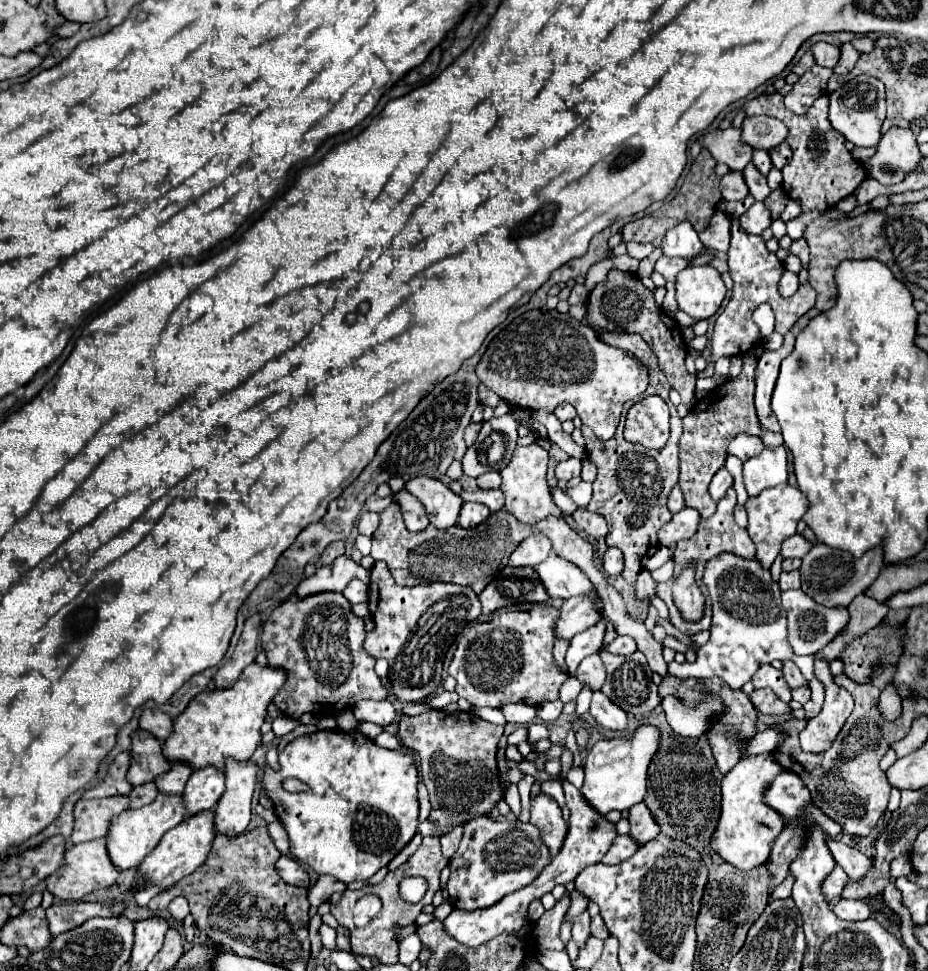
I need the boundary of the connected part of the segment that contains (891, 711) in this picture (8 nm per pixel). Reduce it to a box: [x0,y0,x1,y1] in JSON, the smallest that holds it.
[878,685,902,721]

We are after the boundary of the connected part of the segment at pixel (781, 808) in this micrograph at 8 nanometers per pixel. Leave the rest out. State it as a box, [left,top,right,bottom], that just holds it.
[764,771,812,825]

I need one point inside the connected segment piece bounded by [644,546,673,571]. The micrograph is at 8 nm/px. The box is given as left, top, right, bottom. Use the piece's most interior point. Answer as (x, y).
(663, 554)

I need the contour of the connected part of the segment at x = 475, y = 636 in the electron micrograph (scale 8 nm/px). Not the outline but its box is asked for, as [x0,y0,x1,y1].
[448,605,568,707]

